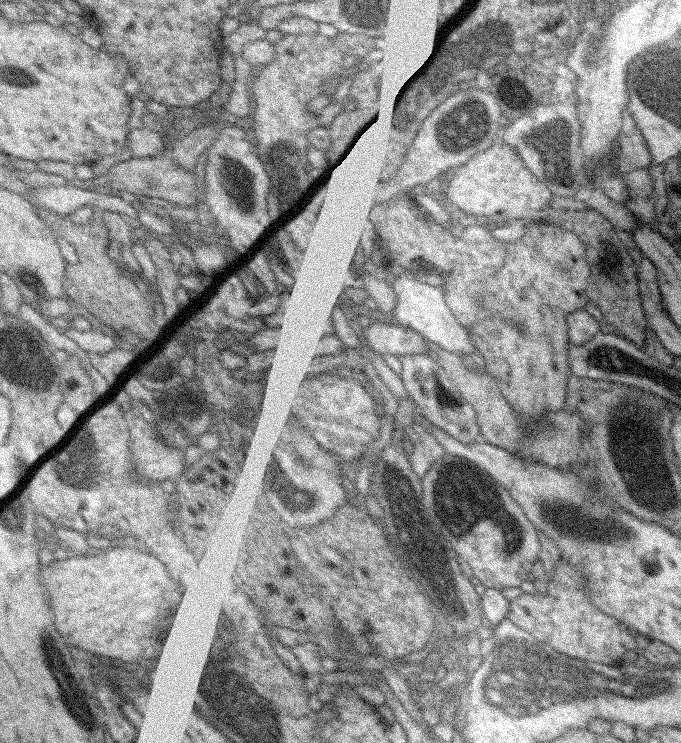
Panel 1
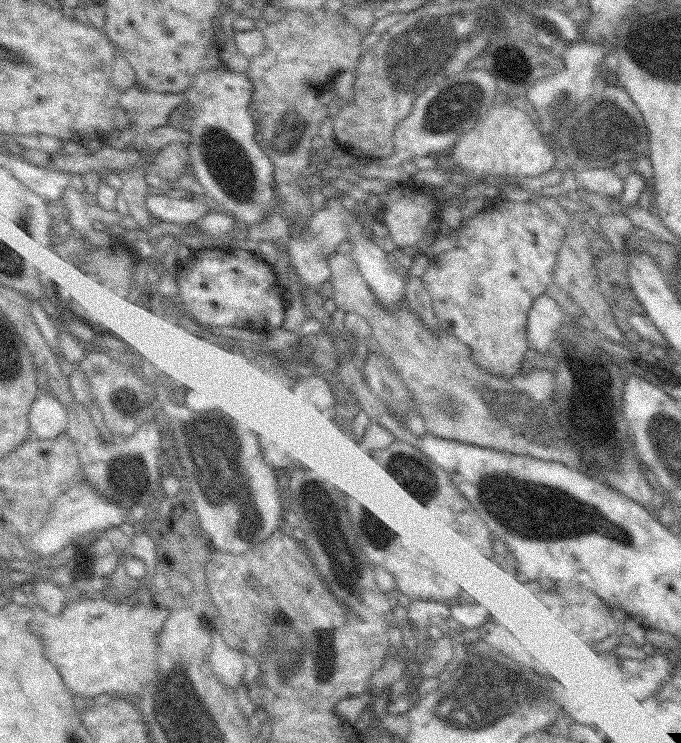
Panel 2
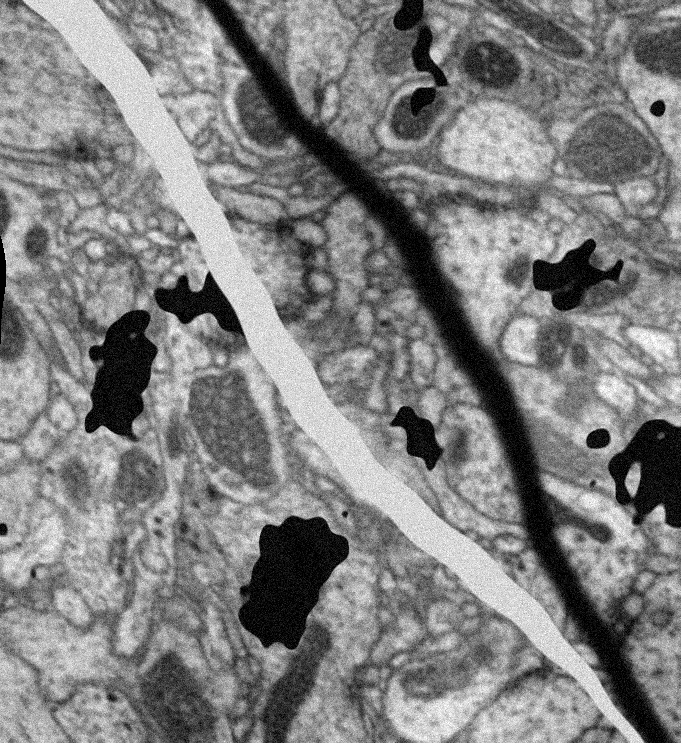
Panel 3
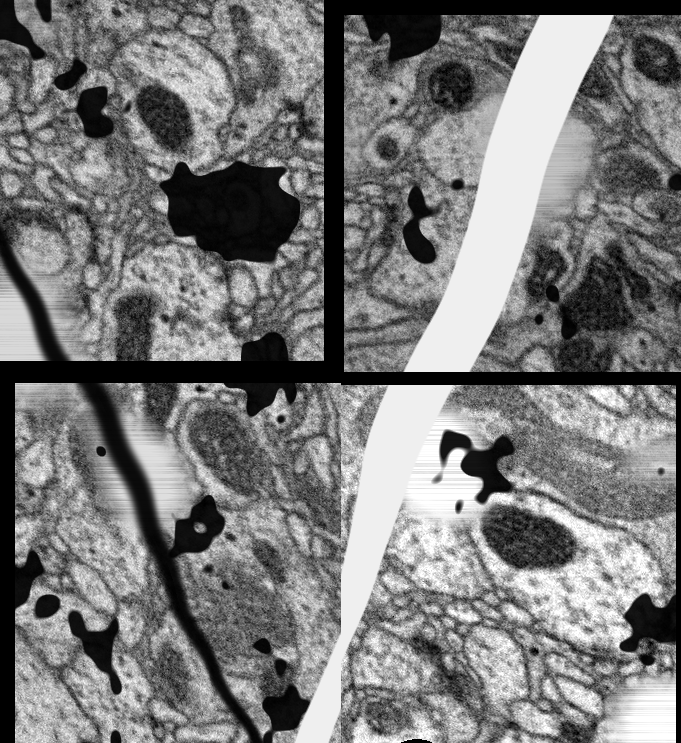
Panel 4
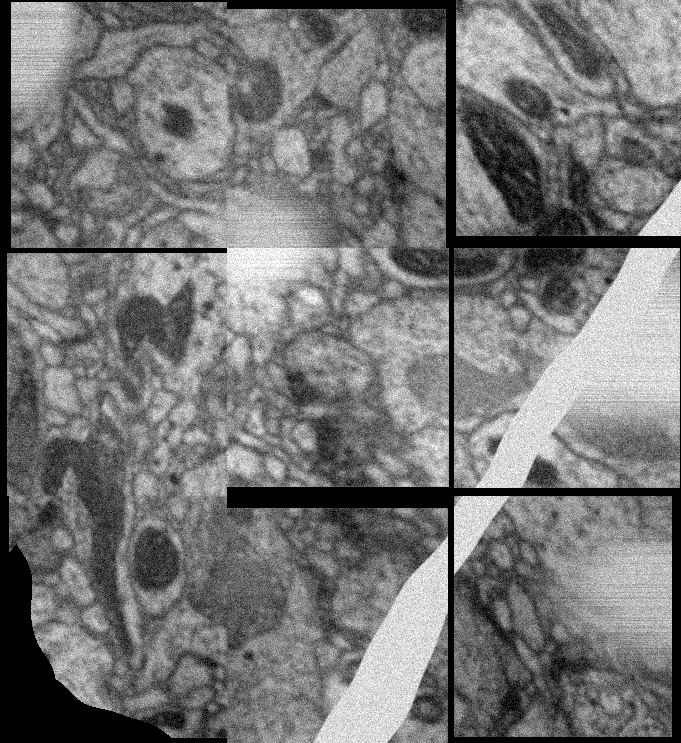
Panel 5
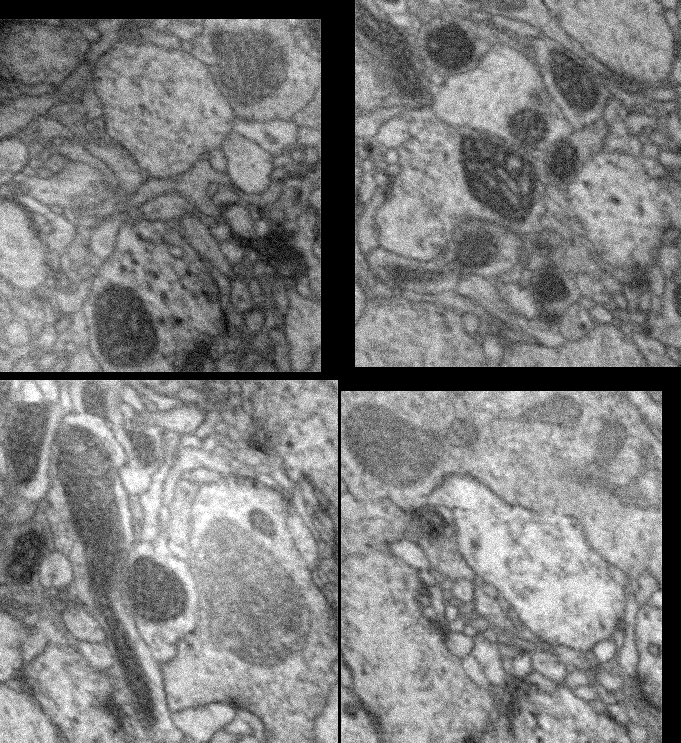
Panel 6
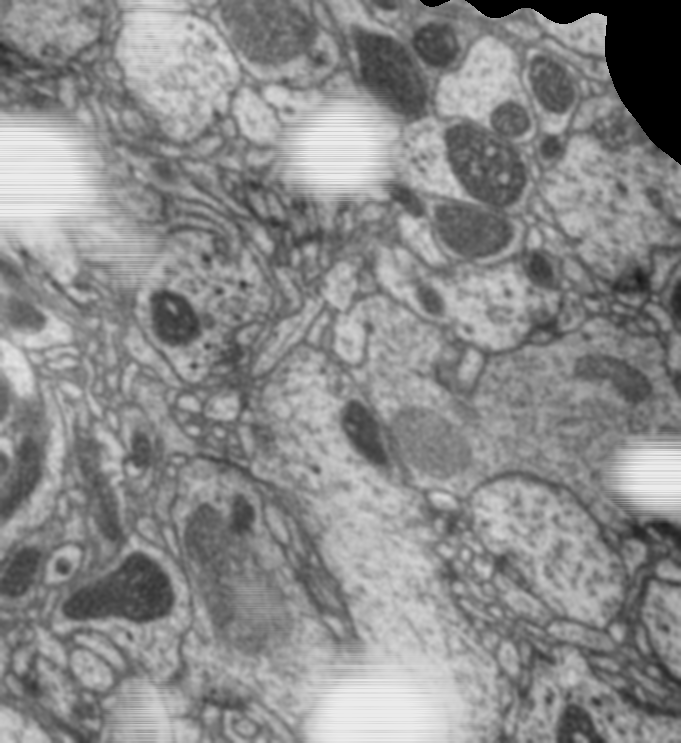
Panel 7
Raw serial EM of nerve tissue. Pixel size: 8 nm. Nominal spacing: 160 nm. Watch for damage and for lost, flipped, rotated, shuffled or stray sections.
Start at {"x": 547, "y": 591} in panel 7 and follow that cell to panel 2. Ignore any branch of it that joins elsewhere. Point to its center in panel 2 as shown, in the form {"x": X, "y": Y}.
{"x": 584, "y": 544}

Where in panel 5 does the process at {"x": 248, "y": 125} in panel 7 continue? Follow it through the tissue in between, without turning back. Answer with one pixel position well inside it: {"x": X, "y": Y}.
{"x": 290, "y": 147}

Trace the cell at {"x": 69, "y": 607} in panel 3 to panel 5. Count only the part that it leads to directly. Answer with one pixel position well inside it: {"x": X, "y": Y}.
{"x": 81, "y": 589}

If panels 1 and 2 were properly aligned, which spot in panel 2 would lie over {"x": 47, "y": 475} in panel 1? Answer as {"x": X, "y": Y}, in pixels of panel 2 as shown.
{"x": 21, "y": 521}

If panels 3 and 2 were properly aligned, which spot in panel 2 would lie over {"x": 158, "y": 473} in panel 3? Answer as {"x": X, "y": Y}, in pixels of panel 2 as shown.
{"x": 139, "y": 470}

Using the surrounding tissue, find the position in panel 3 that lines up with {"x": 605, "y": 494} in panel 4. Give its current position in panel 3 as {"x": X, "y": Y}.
{"x": 577, "y": 458}

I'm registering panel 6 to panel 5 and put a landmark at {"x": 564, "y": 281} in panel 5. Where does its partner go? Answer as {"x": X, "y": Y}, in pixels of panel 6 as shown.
{"x": 560, "y": 298}

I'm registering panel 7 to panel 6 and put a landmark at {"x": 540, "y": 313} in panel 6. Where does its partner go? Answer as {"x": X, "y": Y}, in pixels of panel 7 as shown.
{"x": 537, "y": 311}

